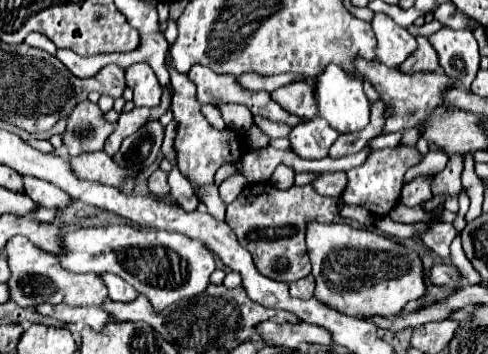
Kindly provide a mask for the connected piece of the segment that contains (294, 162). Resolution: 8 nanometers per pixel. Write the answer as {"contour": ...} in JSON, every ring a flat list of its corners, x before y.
{"contour":[[267,146,263,150,247,150,241,156,241,162,237,160,235,166,249,182,261,182,261,180,269,180,279,164,285,164,285,166,293,168,295,172,325,172,327,168,347,172,347,170,359,166,361,162,365,162,367,154,369,154,369,150,363,148,359,154,345,156,339,160,333,160,329,156,323,160,303,160,301,156,297,156,289,150,275,150,273,146]]}

